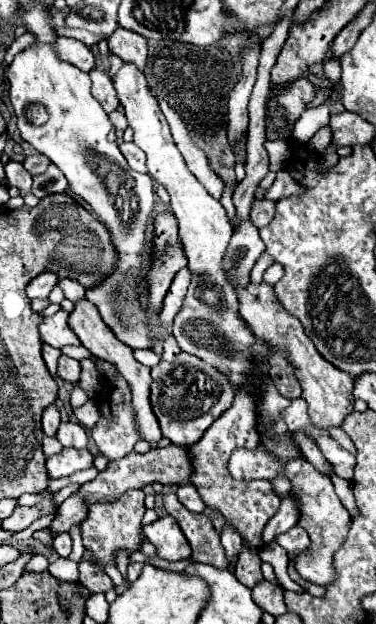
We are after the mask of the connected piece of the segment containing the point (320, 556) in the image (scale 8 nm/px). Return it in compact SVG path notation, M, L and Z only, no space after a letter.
M298 457L292 463L288 463L286 467L288 479L292 483L292 491L300 491L300 501L304 503L304 515L300 515L300 523L310 537L310 549L302 551L300 555L296 555L296 559L292 559L290 563L294 565L294 569L298 571L298 575L314 585L330 585L336 579L336 571L332 567L332 559L334 553L340 549L340 545L344 543L344 537L348 533L348 525L350 525L350 515L344 509L344 505L340 503L338 495L334 493L334 485L328 477L320 475L318 471L314 471L314 467L304 459Z

